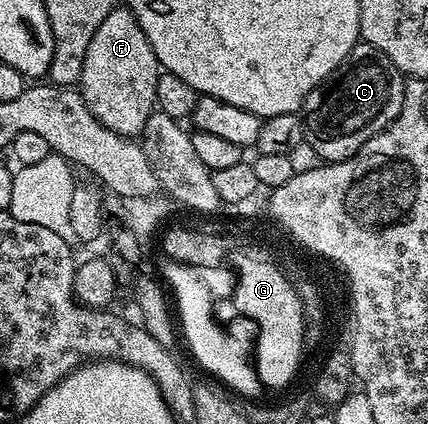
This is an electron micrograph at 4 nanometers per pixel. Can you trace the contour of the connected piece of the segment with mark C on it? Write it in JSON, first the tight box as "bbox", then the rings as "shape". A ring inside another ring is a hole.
{"bbox":[301,42,404,162],"shape":[[[366,42],[356,44],[355,49],[345,58],[345,62],[341,62],[341,66],[333,70],[331,77],[322,80],[305,98],[301,115],[307,131],[306,144],[313,146],[313,150],[317,150],[319,159],[323,162],[347,160],[353,154],[357,154],[357,150],[361,150],[361,146],[365,146],[369,138],[388,128],[397,118],[397,114],[401,114],[404,83],[403,73],[388,58],[386,52],[377,50],[372,44]]]}

